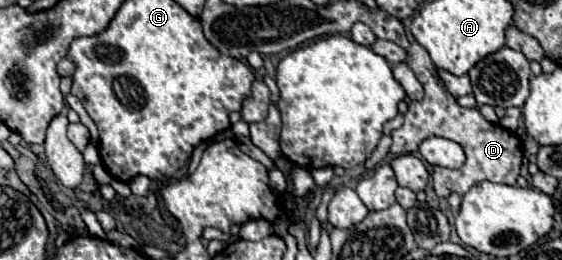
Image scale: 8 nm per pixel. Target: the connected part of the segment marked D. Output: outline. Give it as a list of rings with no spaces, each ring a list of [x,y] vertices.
[[[406,49],[410,59],[408,67],[416,73],[418,81],[424,85],[424,99],[422,101],[412,101],[408,107],[408,113],[404,115],[404,125],[396,131],[392,131],[392,155],[402,155],[402,153],[416,153],[418,143],[426,137],[444,137],[452,139],[458,145],[462,145],[466,153],[466,163],[454,171],[454,183],[436,183],[434,191],[438,197],[448,199],[450,193],[464,195],[472,185],[480,181],[492,181],[492,183],[506,183],[506,185],[516,185],[516,179],[520,175],[520,165],[524,157],[524,147],[522,141],[508,129],[494,125],[486,121],[476,109],[466,109],[456,103],[456,99],[446,91],[442,85],[440,77],[436,75],[436,69],[432,65],[432,59],[426,51],[414,51]]]

